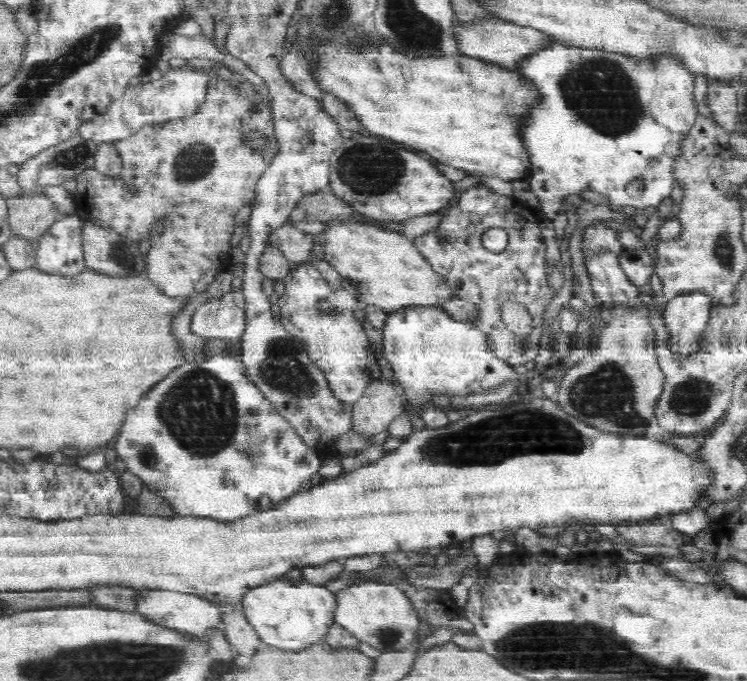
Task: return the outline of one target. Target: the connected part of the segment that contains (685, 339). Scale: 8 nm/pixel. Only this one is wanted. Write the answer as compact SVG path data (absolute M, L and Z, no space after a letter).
M690 290L667 301L663 315L671 332L671 349L680 354L698 350L698 336L716 301L705 290Z

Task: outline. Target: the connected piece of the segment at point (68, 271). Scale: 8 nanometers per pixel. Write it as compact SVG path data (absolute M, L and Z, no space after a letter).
M77 214L62 216L38 239L36 267L44 272L74 276L82 272L85 262Z

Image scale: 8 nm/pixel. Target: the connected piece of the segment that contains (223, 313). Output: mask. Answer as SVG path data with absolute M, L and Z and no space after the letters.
M242 291L212 297L198 307L191 318L191 330L208 338L241 338L246 326L246 299Z

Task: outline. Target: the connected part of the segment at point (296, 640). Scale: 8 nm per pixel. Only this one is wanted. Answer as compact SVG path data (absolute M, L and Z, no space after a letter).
M290 576L278 578L276 581L262 586L255 586L243 596L241 603L243 604L243 612L250 624L256 629L265 646L276 646L284 650L302 650L302 648L308 648L308 646L324 640L326 633L335 623L339 597L338 593L328 590L326 585L295 580Z

